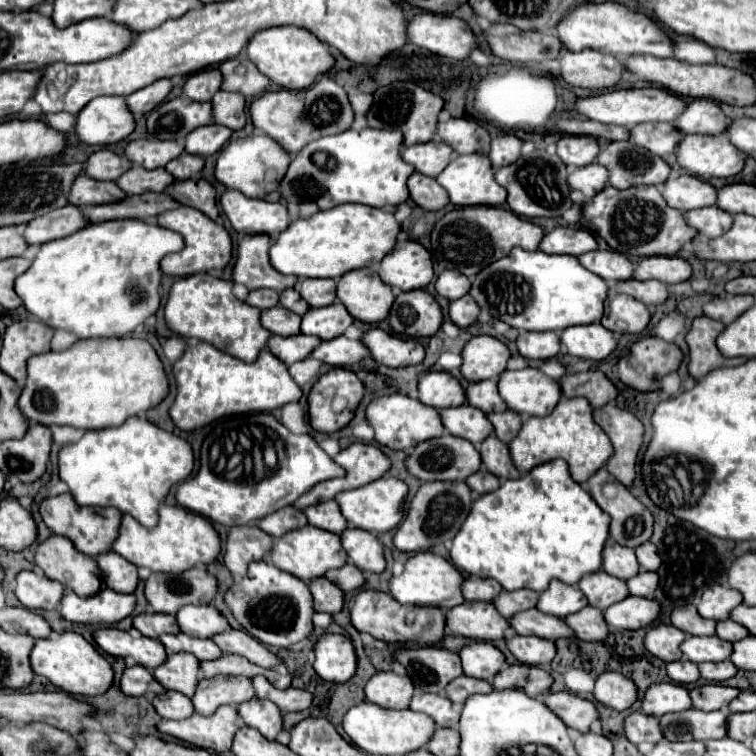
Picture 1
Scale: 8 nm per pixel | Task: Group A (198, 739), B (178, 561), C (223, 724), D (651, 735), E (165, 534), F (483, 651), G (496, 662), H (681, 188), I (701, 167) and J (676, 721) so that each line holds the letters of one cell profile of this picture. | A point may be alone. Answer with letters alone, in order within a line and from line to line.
A C
B E
D
F G
H
I
J

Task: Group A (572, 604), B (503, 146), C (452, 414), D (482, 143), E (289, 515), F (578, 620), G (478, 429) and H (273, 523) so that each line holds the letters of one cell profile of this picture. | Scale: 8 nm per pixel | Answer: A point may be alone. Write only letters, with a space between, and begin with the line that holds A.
A
B
C G
D
E H
F

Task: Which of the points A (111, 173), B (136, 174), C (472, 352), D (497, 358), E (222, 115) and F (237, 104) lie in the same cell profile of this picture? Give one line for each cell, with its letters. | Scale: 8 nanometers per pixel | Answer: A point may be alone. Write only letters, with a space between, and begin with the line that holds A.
A
B
C D
E F

